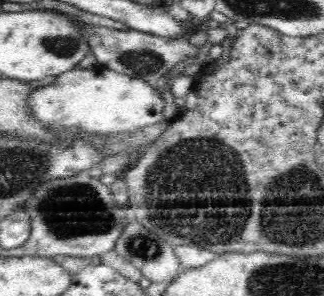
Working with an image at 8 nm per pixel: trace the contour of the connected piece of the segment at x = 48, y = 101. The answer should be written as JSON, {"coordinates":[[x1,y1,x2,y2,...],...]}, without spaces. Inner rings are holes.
{"coordinates":[[104,65,90,70,75,67,56,76,52,84,41,87,41,92,33,96,33,112,45,124,69,124,69,128,81,128,81,132,134,132,165,120,165,101,154,87,140,77,127,76]]}

